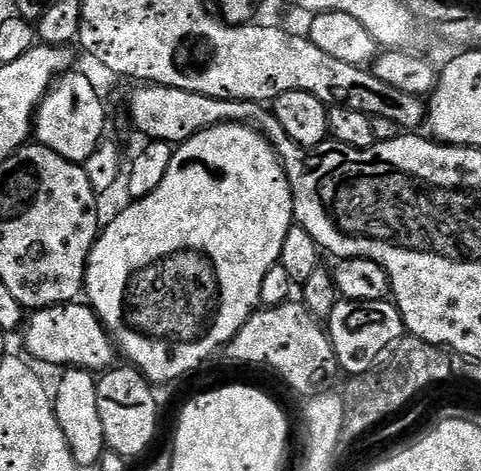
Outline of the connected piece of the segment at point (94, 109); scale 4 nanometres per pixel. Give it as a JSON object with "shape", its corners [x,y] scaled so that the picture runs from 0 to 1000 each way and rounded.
{"shape":[[[152,146],[139,159],[127,159],[83,217],[71,255],[71,295],[137,333],[137,342],[173,350],[218,293],[216,219],[198,180],[162,151]]]}

